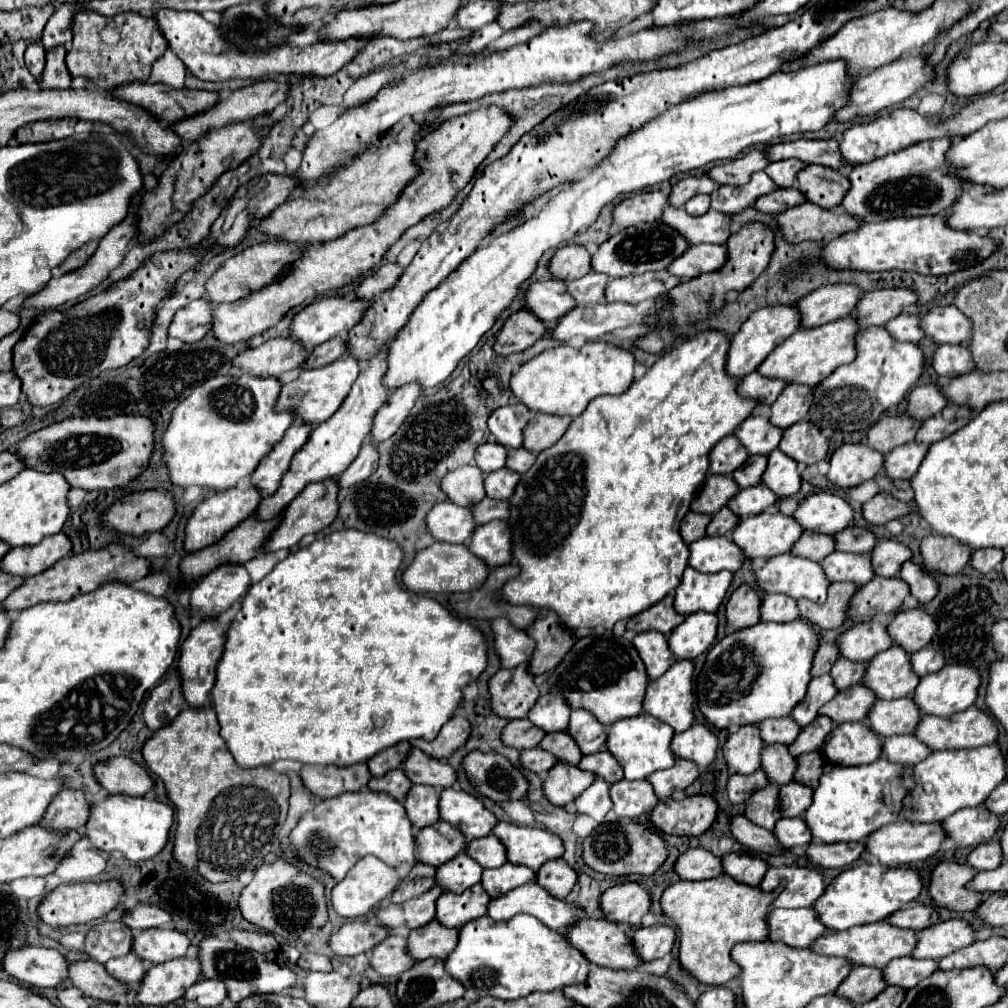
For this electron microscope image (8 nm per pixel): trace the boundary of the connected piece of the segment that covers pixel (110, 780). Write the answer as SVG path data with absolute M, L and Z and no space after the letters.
M114 756L96 764L94 778L110 794L144 796L154 786L148 772L126 756Z

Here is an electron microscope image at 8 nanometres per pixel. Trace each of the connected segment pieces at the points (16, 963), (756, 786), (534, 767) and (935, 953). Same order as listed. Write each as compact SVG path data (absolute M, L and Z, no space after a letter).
M30 948L10 950L2 958L2 968L14 980L32 988L56 988L66 978L68 962L58 950Z
M756 770L754 774L748 774L748 776L742 776L742 774L734 774L730 776L728 780L728 786L726 786L726 792L728 792L728 800L730 804L742 804L746 802L752 792L764 788L768 784L768 778L762 770Z
M532 748L532 750L522 750L520 752L520 764L522 768L536 772L538 776L546 776L546 772L556 764L556 758L540 748Z
M946 920L938 922L922 932L918 932L918 944L912 950L912 958L930 958L940 960L954 950L970 946L974 942L974 932L964 920Z

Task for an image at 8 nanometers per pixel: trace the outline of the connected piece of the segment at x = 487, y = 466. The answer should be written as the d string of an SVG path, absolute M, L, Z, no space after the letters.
M484 442L478 446L478 450L474 454L474 462L484 474L500 470L506 462L506 448L496 442Z

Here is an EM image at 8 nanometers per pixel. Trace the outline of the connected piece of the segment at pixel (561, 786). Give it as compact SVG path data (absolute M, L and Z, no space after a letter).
M558 762L546 776L542 784L542 792L546 800L554 806L566 806L568 802L576 800L592 782L594 774L584 772L576 766L568 766Z

